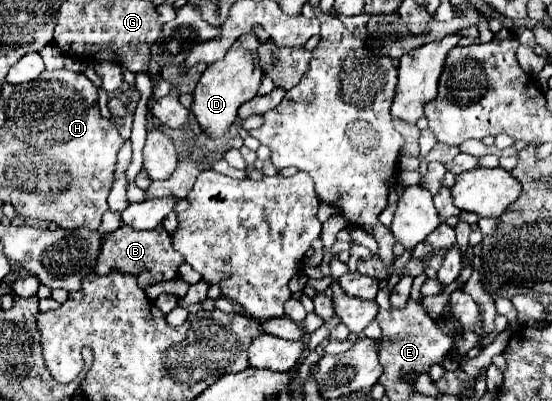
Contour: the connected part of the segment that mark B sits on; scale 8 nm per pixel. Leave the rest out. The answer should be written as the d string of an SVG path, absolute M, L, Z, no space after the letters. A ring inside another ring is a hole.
M122 224L118 230L102 236L102 246L100 246L98 260L94 264L94 272L96 274L108 274L110 270L132 272L138 280L138 286L148 288L156 282L176 278L176 270L182 262L184 262L184 256L174 250L172 238L162 224L156 226L154 230L134 230Z

